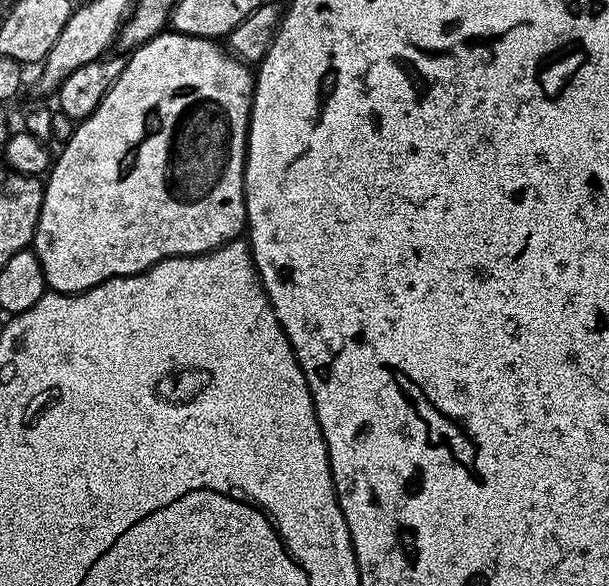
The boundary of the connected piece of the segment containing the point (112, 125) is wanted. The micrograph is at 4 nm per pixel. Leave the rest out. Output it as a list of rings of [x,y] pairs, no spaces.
[[[171,30],[161,32],[127,57],[118,82],[114,82],[94,114],[75,125],[73,136],[60,148],[60,156],[58,152],[47,173],[44,201],[34,237],[34,251],[42,262],[45,285],[51,291],[69,294],[85,292],[116,276],[145,272],[150,270],[150,266],[175,256],[200,256],[204,252],[215,252],[245,231],[248,211],[244,201],[244,161],[248,155],[248,119],[252,117],[254,72],[243,60],[236,59],[231,52],[221,45],[220,49],[216,44],[219,43],[215,39],[206,36],[187,36]]]

